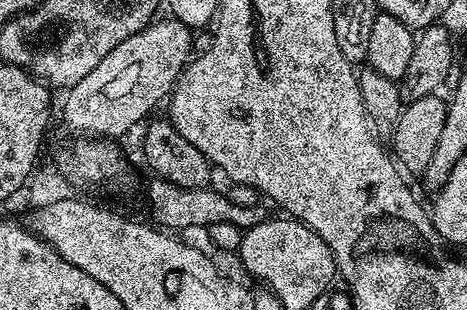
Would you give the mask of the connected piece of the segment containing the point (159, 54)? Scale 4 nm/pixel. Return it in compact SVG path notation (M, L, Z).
M158 18L139 33L127 37L123 45L115 45L83 81L68 88L65 123L77 131L73 133L102 141L120 140L120 135L127 134L132 127L140 128L154 114L156 103L164 104L170 98L190 62L194 32L178 19L164 18Z

